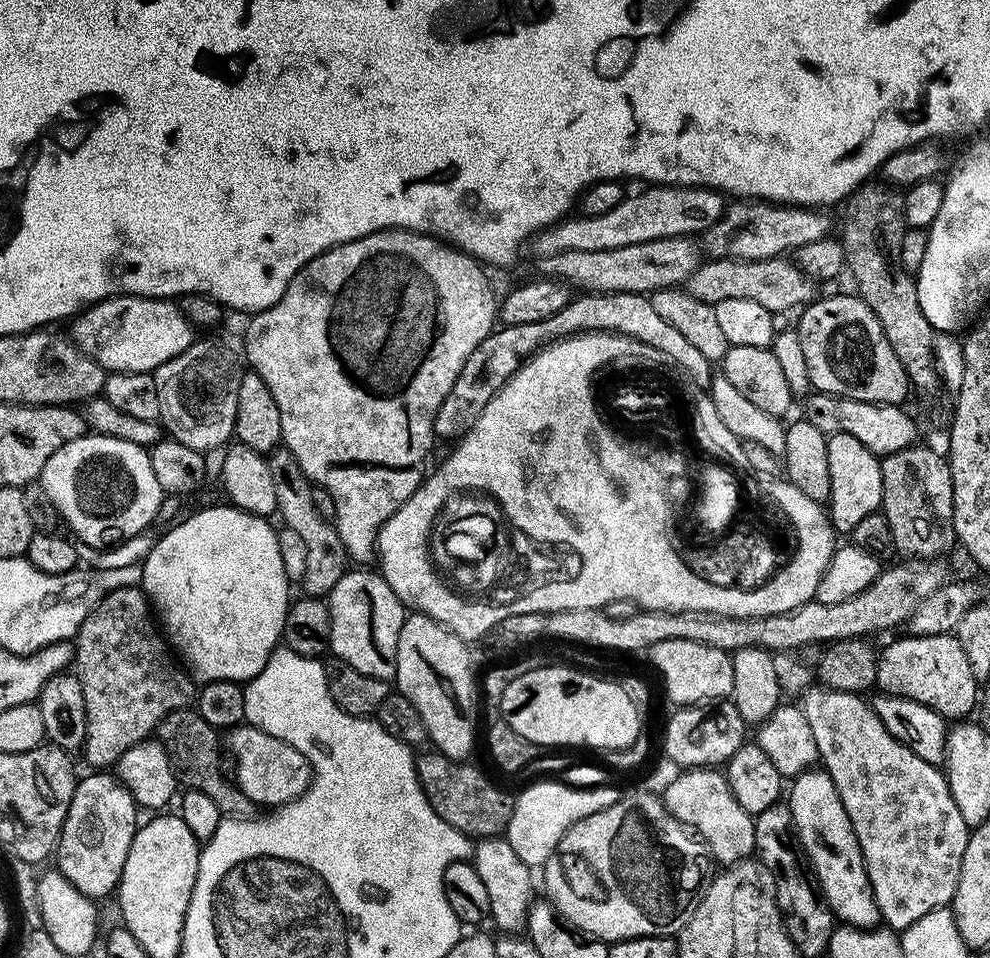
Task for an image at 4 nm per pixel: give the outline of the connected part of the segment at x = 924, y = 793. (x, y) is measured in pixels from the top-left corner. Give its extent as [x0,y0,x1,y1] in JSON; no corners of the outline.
[802,686,970,934]

